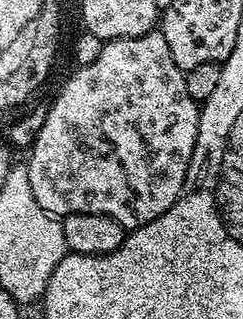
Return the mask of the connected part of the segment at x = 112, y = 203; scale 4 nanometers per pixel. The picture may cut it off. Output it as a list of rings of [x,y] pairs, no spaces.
[[[152,31],[140,37],[122,37],[116,41],[105,41],[101,47],[101,55],[93,59],[93,63],[78,66],[76,73],[64,83],[63,89],[58,90],[57,96],[51,102],[51,110],[44,126],[29,148],[31,158],[25,161],[29,171],[29,184],[33,186],[33,195],[37,203],[46,213],[53,217],[64,218],[74,213],[88,213],[89,215],[109,215],[109,219],[117,219],[124,231],[140,229],[145,223],[160,217],[183,192],[183,184],[189,171],[189,163],[193,159],[193,147],[197,143],[199,130],[200,102],[189,95],[184,77],[184,70],[173,63],[173,55],[169,51],[169,43],[165,43],[162,31]]]

